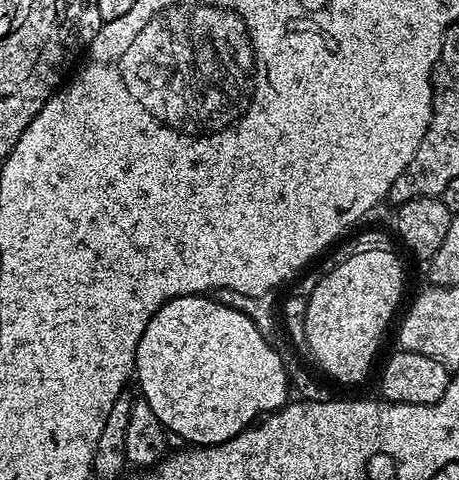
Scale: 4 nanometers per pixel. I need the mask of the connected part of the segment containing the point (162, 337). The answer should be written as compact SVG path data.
M190 294L189 296L181 296L169 300L159 311L153 316L153 320L149 320L149 324L145 328L145 332L141 336L141 340L137 344L137 356L135 357L134 377L139 378L139 390L142 401L149 404L149 408L153 408L153 416L157 416L157 420L163 426L163 429L175 434L179 438L184 438L184 443L190 444L192 447L200 446L216 446L225 440L233 440L233 436L237 436L242 430L247 429L256 420L262 419L264 416L275 413L281 407L287 405L289 401L289 367L283 363L283 358L279 355L280 351L276 347L268 343L261 332L257 328L257 324L253 324L253 320L249 320L249 316L245 316L245 312L237 312L233 308L229 308L225 304L216 302L214 297L204 296L202 294Z

